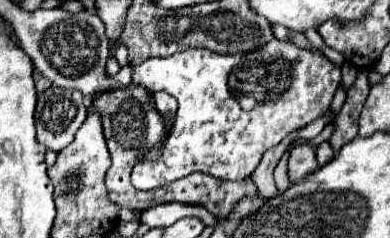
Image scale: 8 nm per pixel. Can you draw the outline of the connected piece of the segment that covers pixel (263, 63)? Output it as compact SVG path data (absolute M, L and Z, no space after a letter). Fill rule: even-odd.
M274 39L262 49L244 55L218 55L210 49L188 49L166 59L146 59L140 65L132 65L132 83L148 89L150 93L166 91L178 101L176 125L168 135L162 157L156 161L136 163L132 169L132 185L136 189L156 189L194 171L230 181L250 177L266 149L278 145L288 133L306 127L308 123L312 123L328 111L328 105L340 83L340 69L334 63L330 63L322 53L312 53L308 49L298 51L294 43ZM250 77L254 79L254 91L264 89L262 95L266 95L266 99L260 99L250 111L242 111L238 107L234 109L234 105L240 105L234 83L238 79L238 83L244 85L244 81L248 81Z

